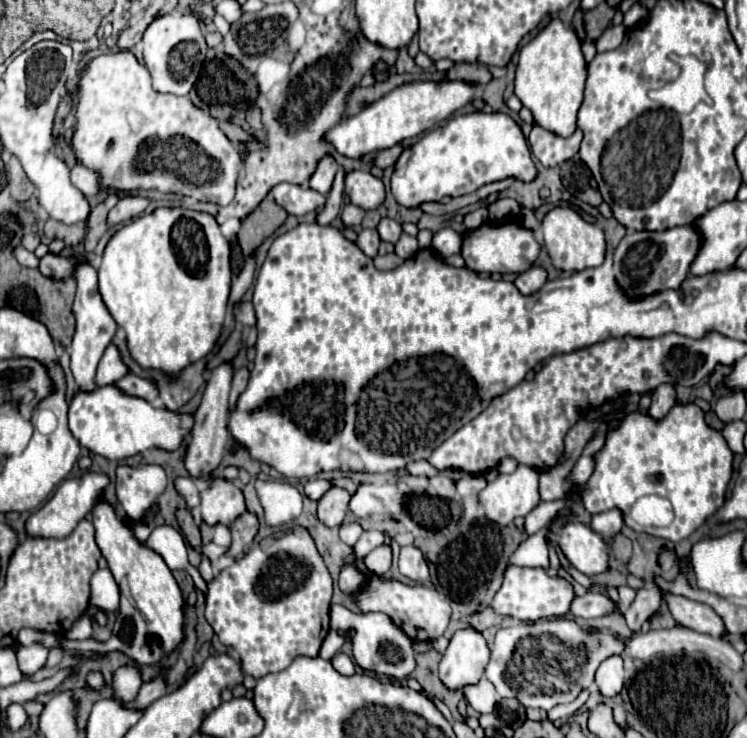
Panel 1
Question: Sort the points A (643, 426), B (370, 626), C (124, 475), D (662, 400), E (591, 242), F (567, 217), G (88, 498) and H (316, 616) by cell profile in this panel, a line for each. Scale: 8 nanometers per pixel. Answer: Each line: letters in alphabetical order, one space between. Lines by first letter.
A
B
C
D
E F
G
H

